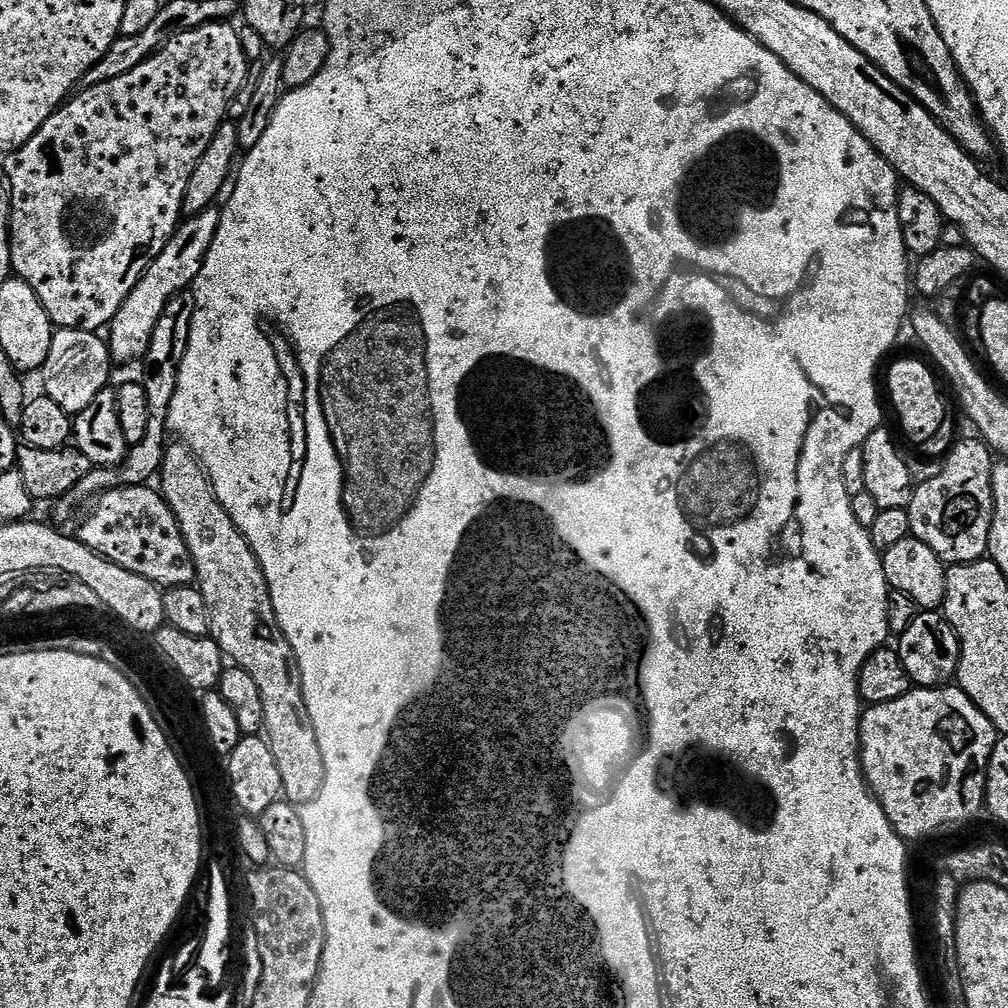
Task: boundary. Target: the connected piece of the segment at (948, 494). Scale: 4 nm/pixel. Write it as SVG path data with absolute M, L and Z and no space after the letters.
M957 439L953 443L951 452L948 453L944 464L937 476L924 480L915 485L912 501L908 503L909 526L911 535L917 540L926 542L934 554L943 560L945 565L969 564L975 560L982 560L988 556L988 539L990 538L990 526L992 525L992 511L994 510L994 498L992 497L992 466L994 453L983 440Z

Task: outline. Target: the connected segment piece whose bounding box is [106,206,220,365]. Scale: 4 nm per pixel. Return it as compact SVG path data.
M216 206L202 210L197 216L187 217L177 227L176 235L170 238L162 254L158 254L158 258L154 258L152 265L142 274L134 290L130 290L126 302L122 302L118 314L114 314L106 329L108 351L117 365L143 361L150 338L154 338L154 326L158 326L158 318L162 318L162 310L166 310L166 302L196 281L198 270L202 270L210 250L210 242L214 242L214 234L218 234L219 225L220 208Z

